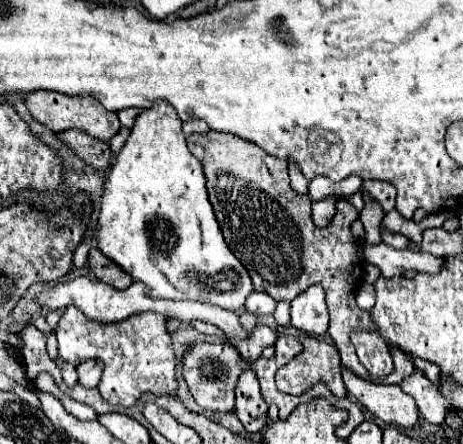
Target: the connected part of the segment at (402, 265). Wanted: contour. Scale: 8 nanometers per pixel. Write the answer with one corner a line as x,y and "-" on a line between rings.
365,243
359,249
359,257
371,265
377,265
385,277
393,275
403,275
405,271
427,271
427,273
437,273
443,265
441,257
429,257
427,253
415,253
409,249
397,251
385,243
379,245
369,245

